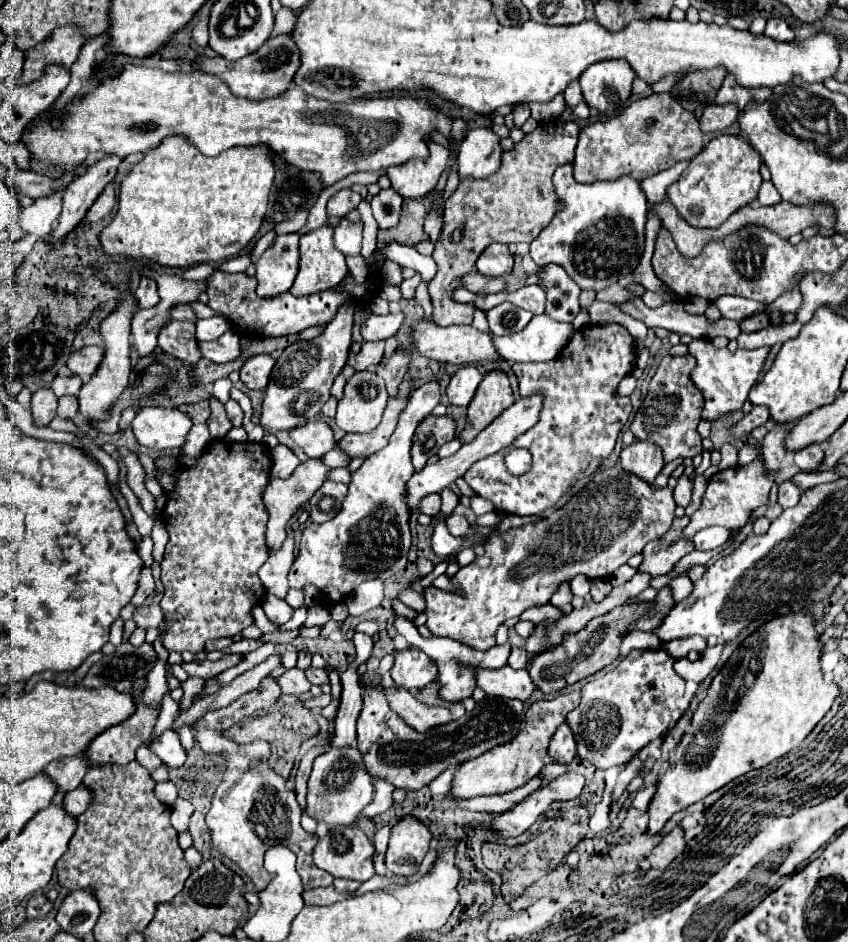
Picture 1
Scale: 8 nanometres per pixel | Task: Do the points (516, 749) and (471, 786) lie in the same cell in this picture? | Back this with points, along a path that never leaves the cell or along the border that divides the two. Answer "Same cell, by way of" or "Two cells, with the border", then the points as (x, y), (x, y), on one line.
Same cell, by way of (490, 763)

